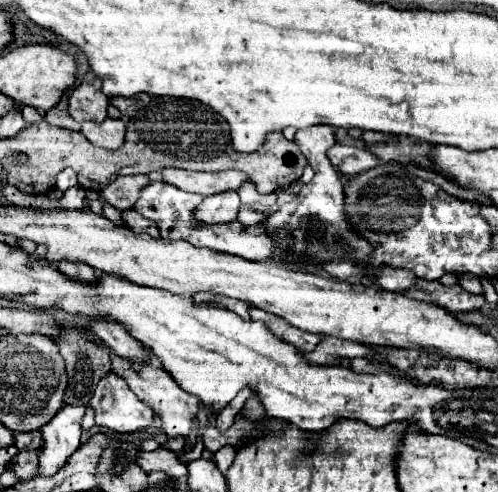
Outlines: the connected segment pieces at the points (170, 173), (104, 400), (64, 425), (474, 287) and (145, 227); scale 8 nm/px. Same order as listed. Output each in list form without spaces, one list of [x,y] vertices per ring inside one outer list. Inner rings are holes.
[[[164,168],[160,170],[164,182],[178,186],[186,192],[196,192],[202,196],[212,196],[226,190],[238,190],[248,176],[240,170],[226,170],[226,172],[192,172],[192,170],[178,170],[178,168]]]
[[[114,372],[106,374],[96,390],[94,390],[94,396],[90,398],[88,402],[88,408],[94,410],[94,422],[96,426],[104,426],[106,430],[110,430],[112,434],[134,434],[134,432],[142,432],[142,436],[148,434],[150,426],[154,424],[154,412],[142,404],[134,392],[126,386],[126,380]]]
[[[64,404],[62,410],[40,428],[44,438],[44,448],[40,454],[40,474],[50,476],[60,466],[66,464],[68,456],[80,446],[82,418],[86,408]]]
[[[460,276],[460,278],[458,278],[458,284],[460,284],[464,290],[472,292],[472,294],[482,294],[480,280],[474,278],[474,276]]]
[[[124,210],[124,212],[122,212],[122,222],[124,222],[128,228],[132,228],[134,232],[146,232],[146,234],[150,234],[150,236],[158,236],[158,228],[154,226],[154,222],[142,218],[142,216],[136,214],[134,210]]]

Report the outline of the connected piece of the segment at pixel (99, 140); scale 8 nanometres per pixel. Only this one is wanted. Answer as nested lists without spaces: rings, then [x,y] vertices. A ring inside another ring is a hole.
[[[106,118],[104,122],[82,122],[82,134],[100,148],[116,150],[124,140],[124,120],[122,118]]]

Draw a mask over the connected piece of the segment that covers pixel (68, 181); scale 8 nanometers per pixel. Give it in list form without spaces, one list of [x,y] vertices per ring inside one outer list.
[[[66,168],[66,170],[62,170],[62,172],[58,174],[58,184],[56,184],[58,190],[64,192],[64,190],[76,186],[76,184],[78,184],[78,182],[76,182],[76,174],[74,174],[72,168]]]

